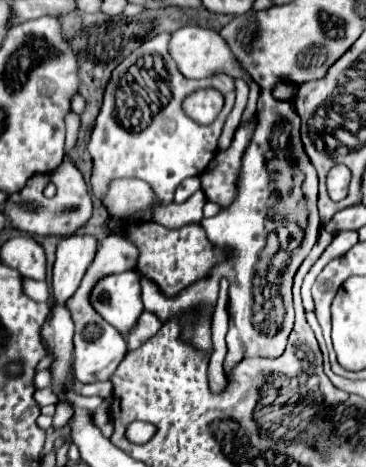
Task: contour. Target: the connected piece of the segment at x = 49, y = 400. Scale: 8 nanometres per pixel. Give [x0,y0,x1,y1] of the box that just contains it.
[34,388,58,406]

